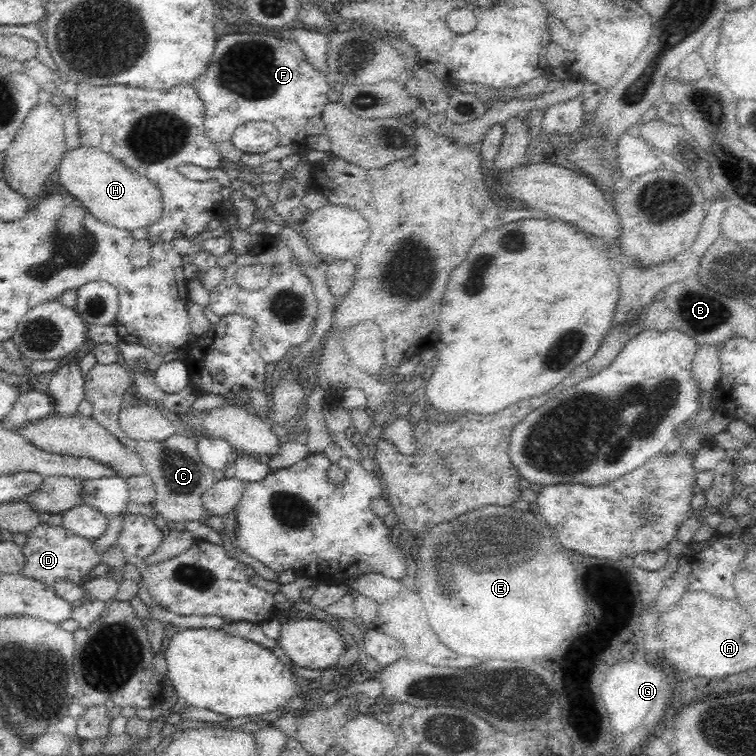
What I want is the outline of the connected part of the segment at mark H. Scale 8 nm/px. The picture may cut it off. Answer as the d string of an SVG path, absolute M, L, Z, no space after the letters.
M81 145L77 149L64 153L59 160L54 177L72 197L76 198L100 222L133 231L146 225L150 226L160 216L162 196L159 189L152 184L152 181L148 180L148 177L128 168L124 163L116 160L115 156L110 156L110 154L98 147Z

